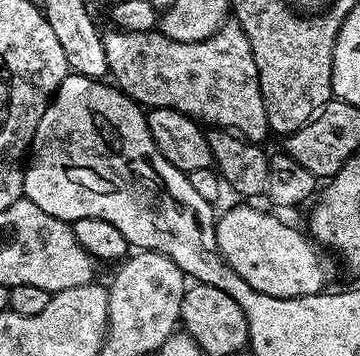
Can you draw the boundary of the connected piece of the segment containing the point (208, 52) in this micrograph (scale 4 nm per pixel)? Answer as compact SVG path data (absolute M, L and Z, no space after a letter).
M225 24L220 27L219 30L216 31L215 34L212 34L206 40L198 40L197 42L175 42L174 40L170 40L166 37L165 34L161 34L159 32L132 32L127 36L120 36L124 38L110 38L110 36L104 38L104 47L106 48L106 64L108 65L108 72L111 78L111 81L115 83L115 85L120 89L121 92L124 93L128 98L134 99L138 105L142 108L151 108L154 106L161 106L162 108L170 108L171 110L177 110L178 112L182 112L188 118L193 118L196 122L203 124L208 128L219 128L222 130L231 130L233 134L240 135L241 138L246 139L248 142L254 142L257 144L263 143L265 140L264 137L269 137L270 131L268 128L268 121L266 120L266 104L262 104L262 88L258 84L258 64L254 64L254 56L250 52L250 40L246 40L246 32L242 32L242 28L235 24Z

